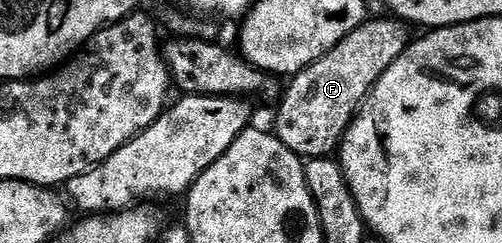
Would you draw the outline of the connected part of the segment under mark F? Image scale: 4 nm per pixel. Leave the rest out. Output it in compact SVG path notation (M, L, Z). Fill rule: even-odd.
M394 16L386 17L372 17L365 24L361 24L361 28L349 32L349 36L345 36L345 40L325 52L325 56L321 56L290 79L291 87L288 90L286 87L278 99L279 115L275 118L275 126L273 125L273 132L279 137L281 144L285 144L285 148L289 148L304 160L325 158L338 151L343 143L343 134L351 127L351 121L359 113L363 101L371 94L377 80L381 80L389 64L393 64L393 60L397 60L397 56L401 56L401 52L405 52L405 48L413 41L408 23Z

